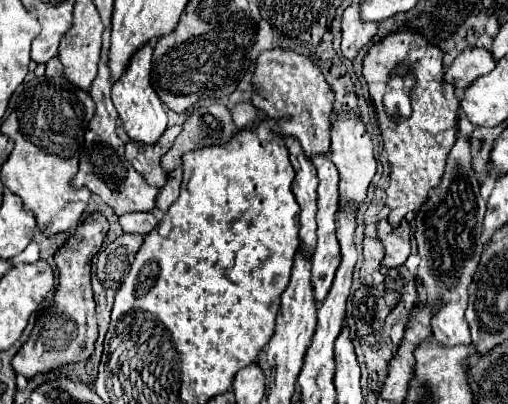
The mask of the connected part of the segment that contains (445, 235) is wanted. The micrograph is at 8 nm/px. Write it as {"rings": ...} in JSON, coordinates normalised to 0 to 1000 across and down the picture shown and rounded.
{"rings":[[[900,339],[900,354],[884,379],[880,418],[868,453],[844,478],[844,493],[817,537],[817,597],[829,636],[821,681],[833,691],[841,750],[864,755],[848,790],[852,839],[864,854],[892,859],[927,849],[923,809],[911,775],[919,765],[919,710],[931,691],[951,621],[951,601],[943,601],[951,572],[951,532],[955,498],[943,483],[939,433],[927,418],[923,344]]]}

